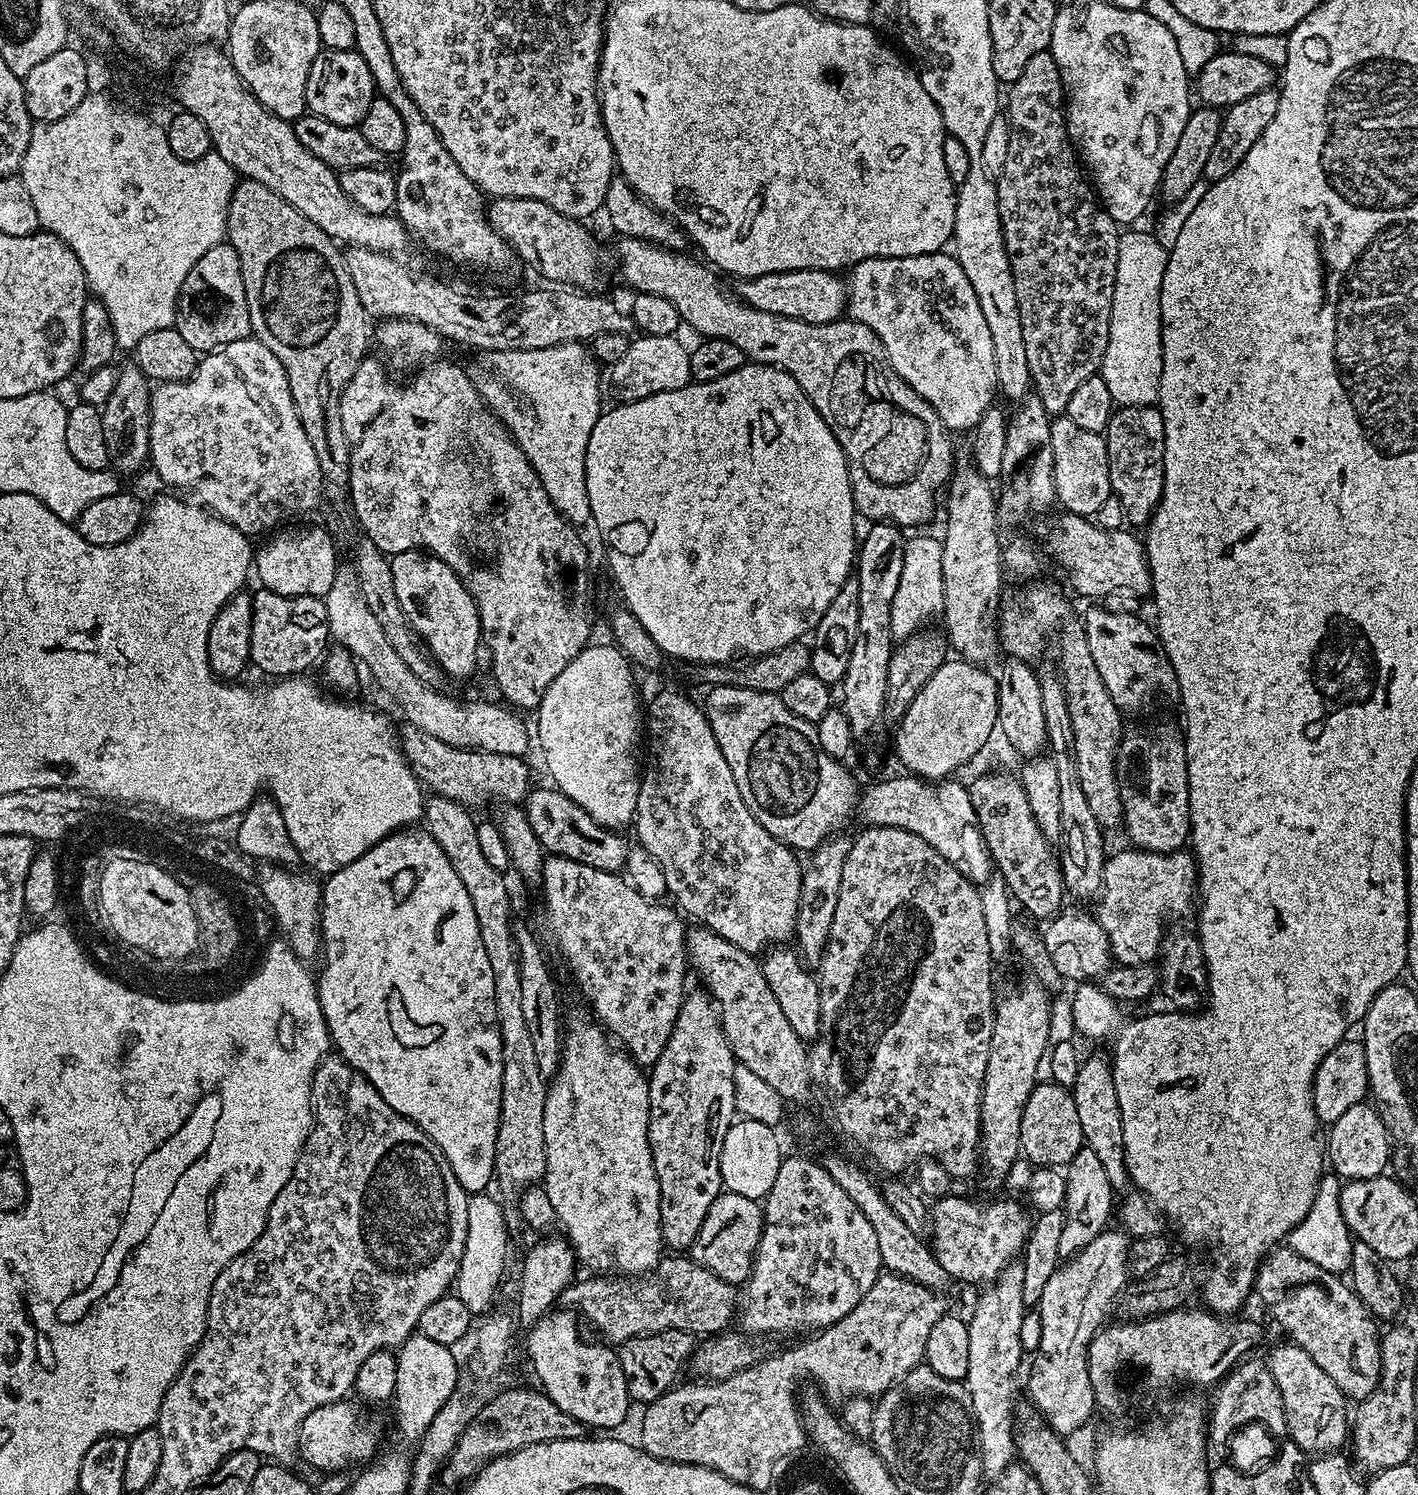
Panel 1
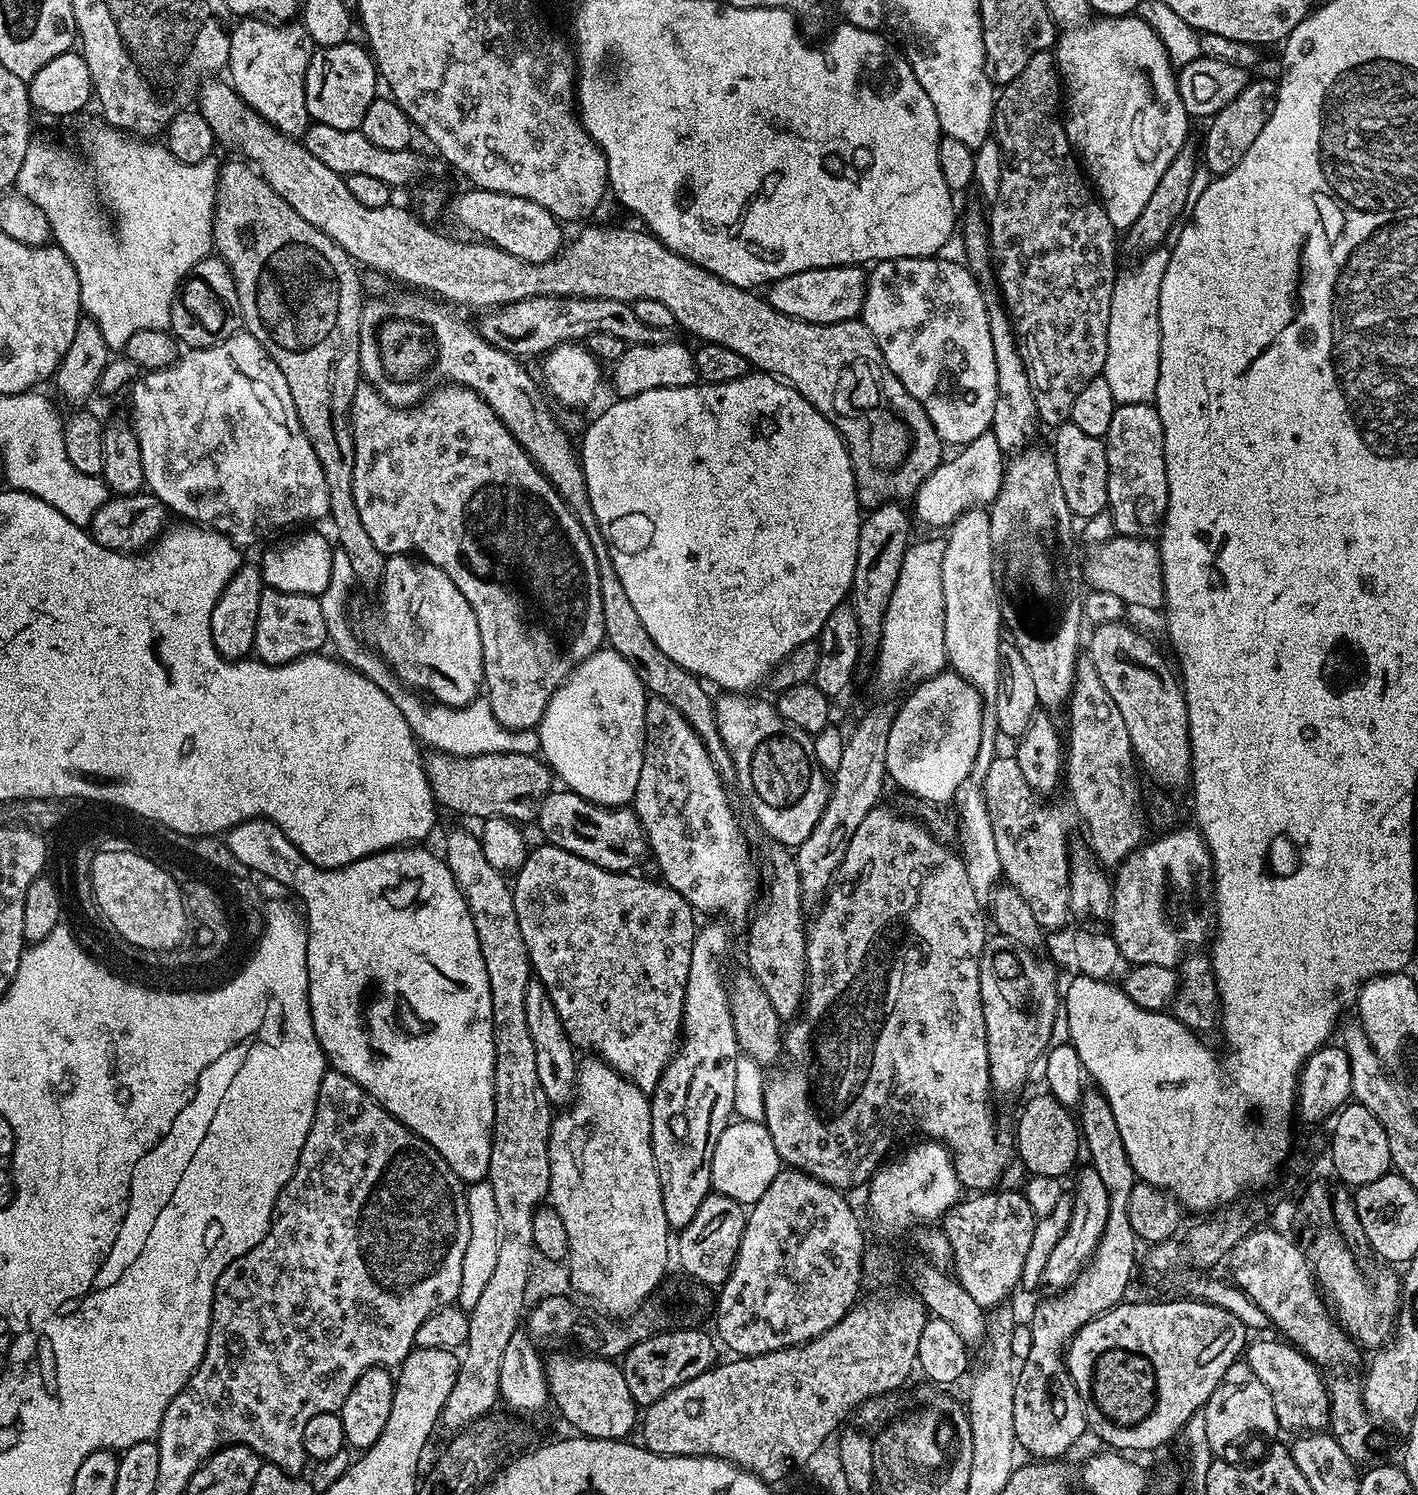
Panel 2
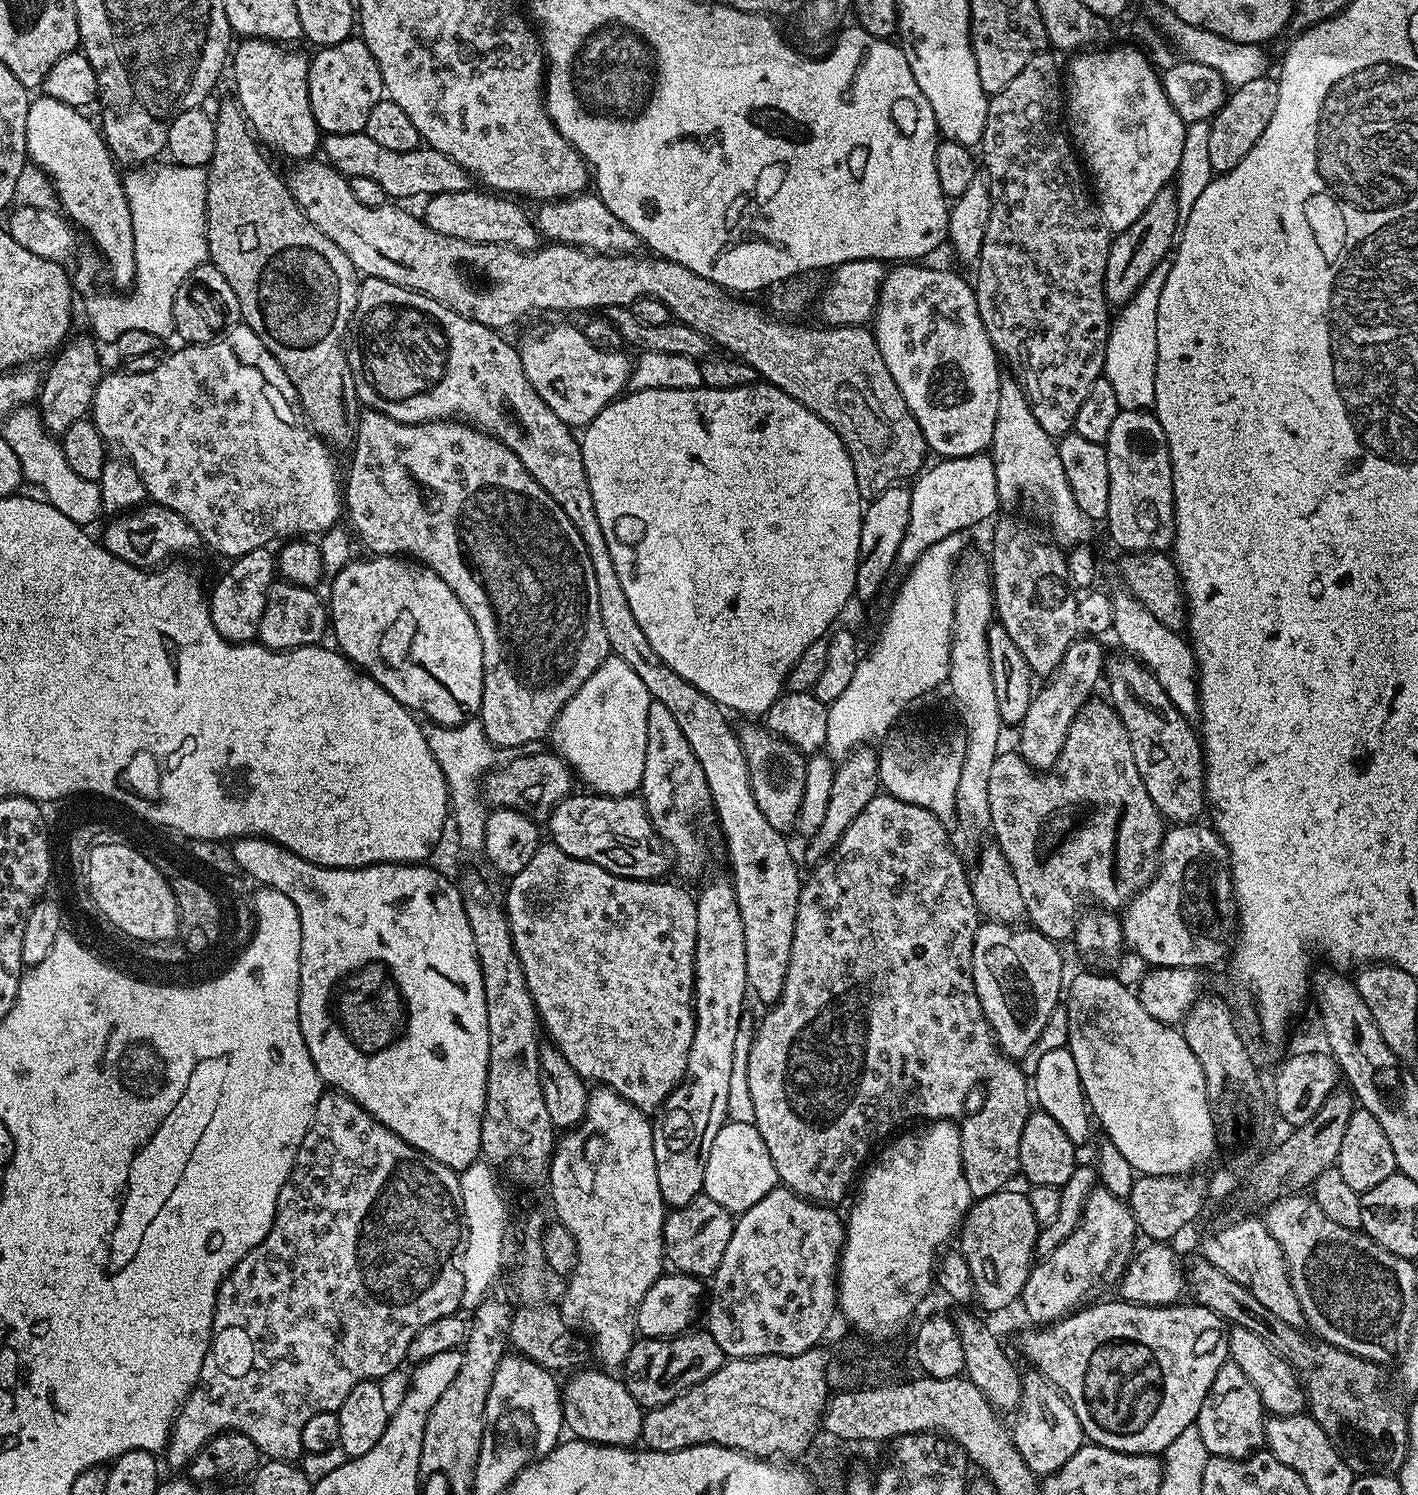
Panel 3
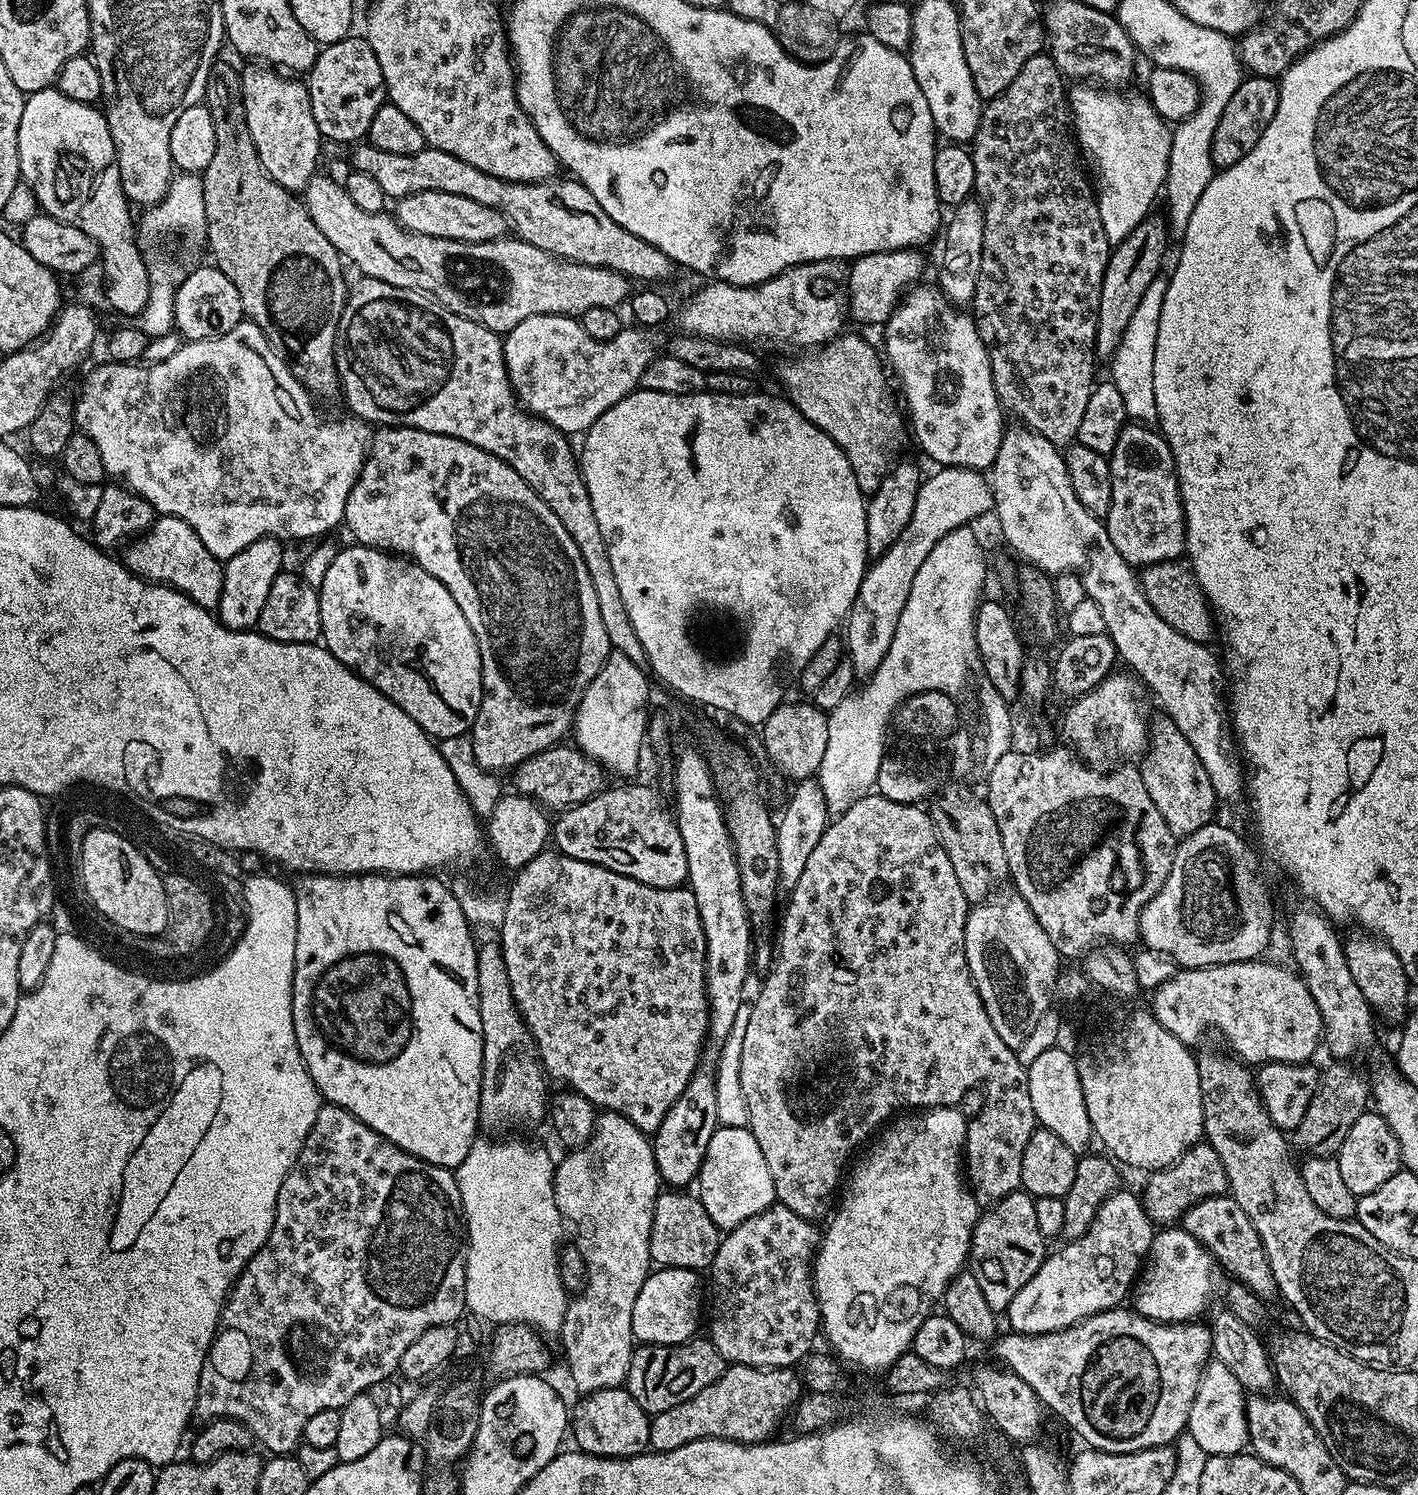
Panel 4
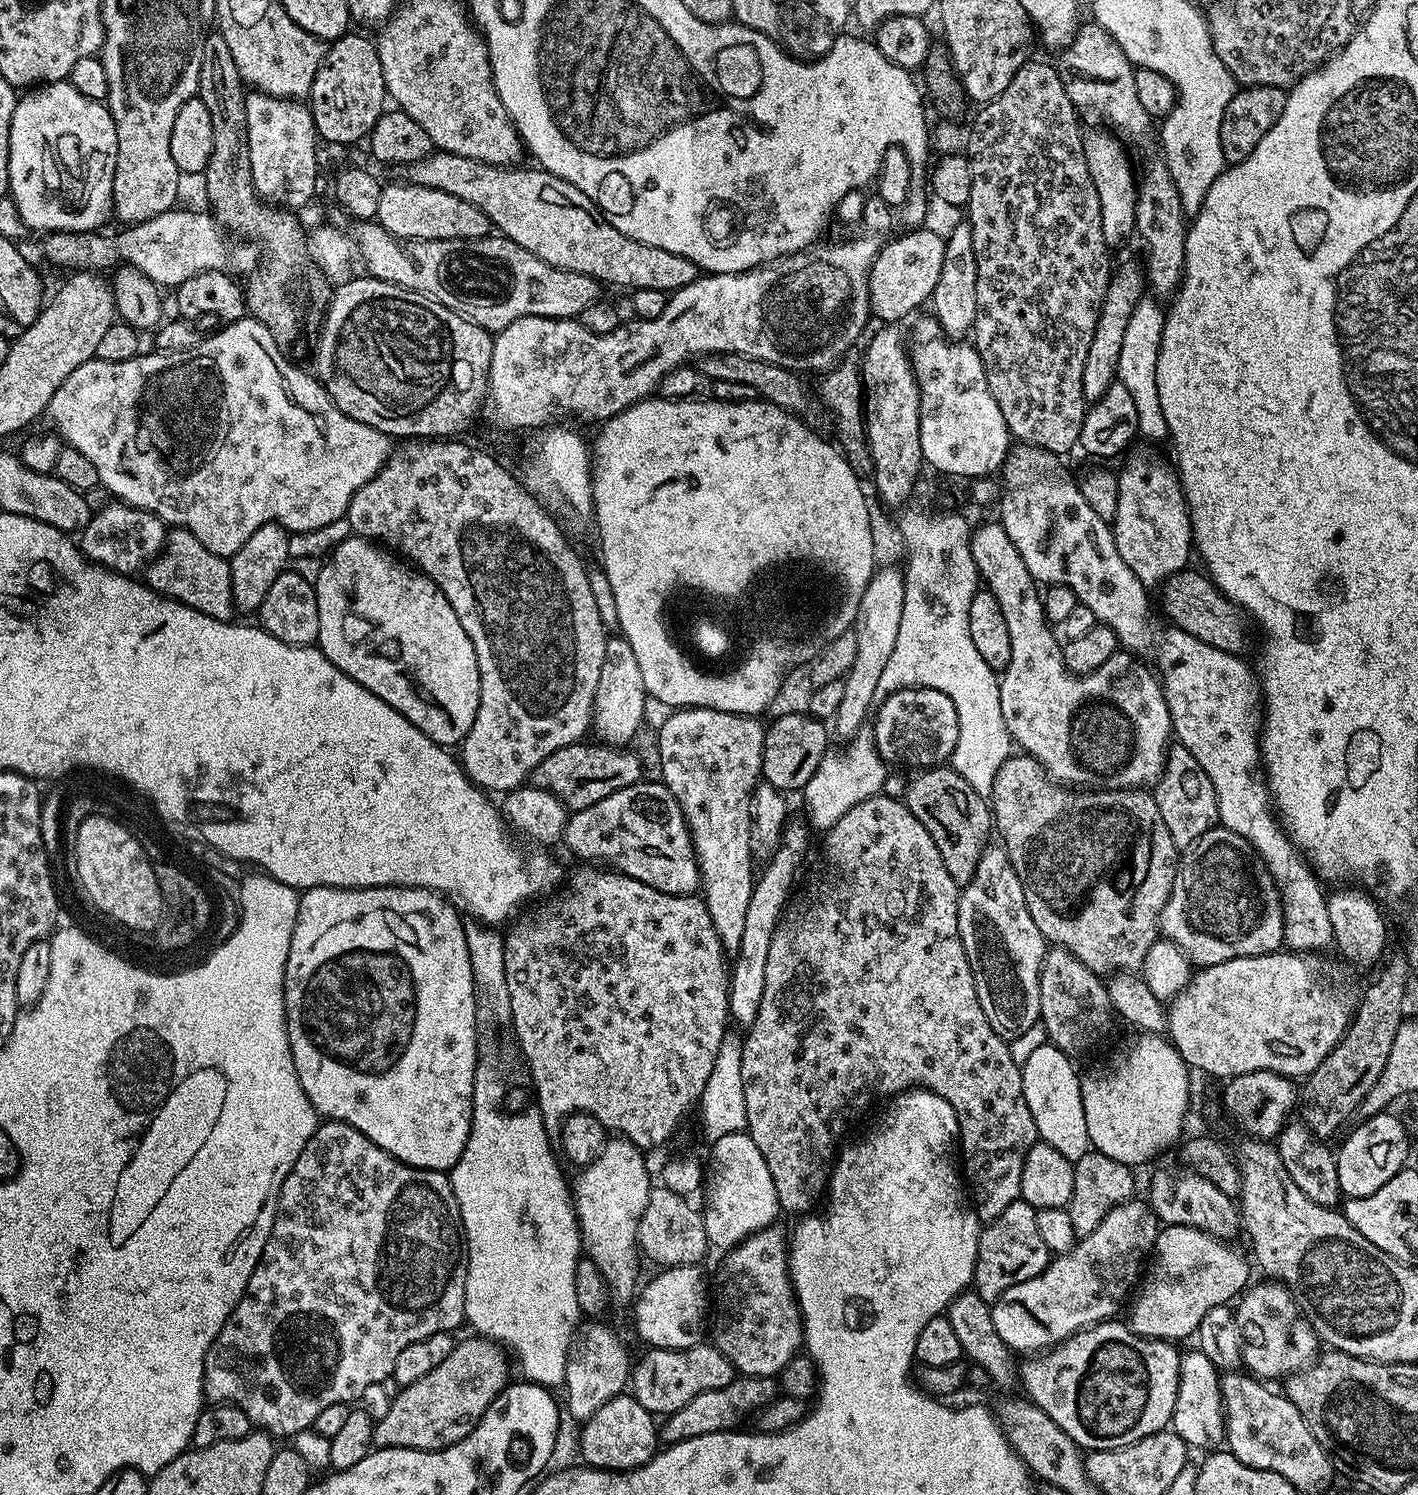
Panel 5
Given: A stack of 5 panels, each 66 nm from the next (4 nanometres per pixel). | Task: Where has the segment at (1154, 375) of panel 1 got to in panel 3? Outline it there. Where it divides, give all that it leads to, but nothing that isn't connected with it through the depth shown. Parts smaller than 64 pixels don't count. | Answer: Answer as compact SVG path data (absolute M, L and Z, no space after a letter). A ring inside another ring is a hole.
M1165 262L1154 266L1150 276L1138 286L1134 298L1126 302L1115 313L1108 329L1108 341L1106 342L1106 354L1104 355L1103 379L1114 386L1114 395L1118 397L1118 406L1126 411L1142 411L1151 409L1156 403L1154 398L1154 374L1158 366L1158 297L1162 295L1162 286L1166 286L1166 274L1170 274L1170 263Z

